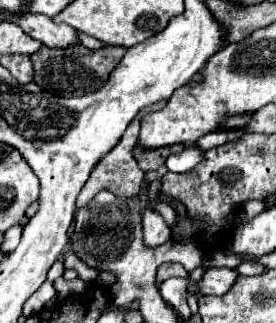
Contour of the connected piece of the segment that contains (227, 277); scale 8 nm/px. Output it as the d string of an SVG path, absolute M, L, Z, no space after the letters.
M212 267L204 271L202 279L196 283L196 289L200 295L224 295L232 287L236 277L238 273L234 269Z

